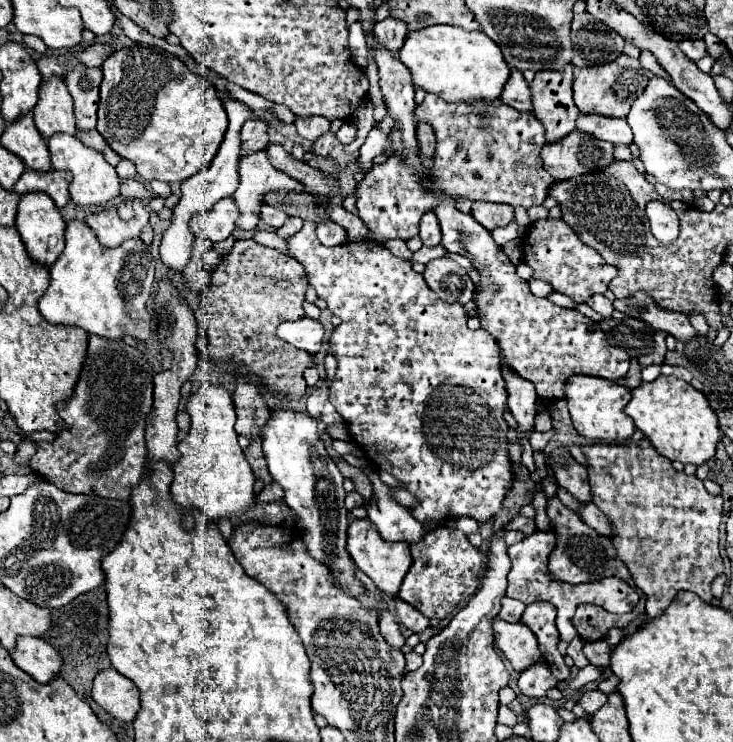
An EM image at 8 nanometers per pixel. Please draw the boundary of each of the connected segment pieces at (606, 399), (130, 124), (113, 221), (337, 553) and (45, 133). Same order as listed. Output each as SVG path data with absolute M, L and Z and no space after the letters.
M573 374L565 384L565 400L571 412L573 426L581 436L593 442L623 442L635 432L633 420L623 412L629 398L631 398L629 388L605 378Z
M133 42L115 50L101 66L101 102L97 130L107 144L121 156L137 166L137 174L145 180L181 182L207 168L221 146L221 138L227 130L227 114L221 106L215 86L203 76L189 72L185 62L167 50Z
M133 200L133 210L135 210L135 216L131 220L121 220L117 216L117 208L111 206L111 208L105 208L103 212L87 216L85 224L97 234L97 240L101 242L101 246L117 248L125 240L139 238L141 230L149 222L149 212L139 200Z
M275 408L271 422L263 430L263 454L267 458L273 482L277 482L285 492L285 504L297 516L297 526L303 532L301 536L307 546L307 554L329 568L341 590L347 590L353 598L365 594L367 588L357 578L355 562L345 546L349 512L343 506L347 496L343 490L343 476L319 440L317 420L299 412Z
M51 78L49 82L43 82L39 88L39 102L33 108L33 120L37 130L45 140L49 140L53 134L65 132L75 134L75 114L73 114L73 98L61 82L61 78Z

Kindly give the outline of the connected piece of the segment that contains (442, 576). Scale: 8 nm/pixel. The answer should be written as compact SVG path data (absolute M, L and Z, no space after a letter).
M437 526L429 530L423 540L411 544L411 556L413 564L401 584L399 596L415 606L423 616L443 620L479 590L483 554L469 542L463 532L447 526Z

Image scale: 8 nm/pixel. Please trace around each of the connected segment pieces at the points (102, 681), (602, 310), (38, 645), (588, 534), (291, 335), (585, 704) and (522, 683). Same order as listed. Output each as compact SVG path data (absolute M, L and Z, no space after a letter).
M115 668L103 670L95 676L93 700L121 722L133 722L139 712L137 686Z
M593 294L591 298L589 298L589 302L587 302L595 312L599 312L603 318L609 318L611 314L613 314L613 302L609 300L609 298L605 298L603 294Z
M19 636L15 648L9 650L9 656L23 672L33 676L33 680L41 684L57 676L61 668L61 656L57 654L57 650L43 638L35 636Z
M549 498L547 516L553 524L553 532L557 538L557 544L555 544L553 552L549 554L549 564L547 564L549 576L553 580L567 582L567 584L581 584L581 582L601 580L607 576L619 576L625 582L633 584L631 574L629 574L627 566L617 558L617 552L615 552L611 540L607 536L597 534L593 528L585 526L585 522L581 522L581 518L577 518L577 514L573 510L563 506L559 502L559 498Z
M299 318L293 322L283 322L277 328L277 336L295 348L307 350L311 354L317 354L323 344L323 326L319 320L311 318Z
M591 690L591 692L585 692L585 694L581 696L579 706L591 716L591 714L595 714L605 702L607 702L607 696L605 696L603 692L599 692L599 690Z
M537 662L531 664L527 670L519 674L519 690L525 696L531 698L543 698L549 688L557 686L557 680L551 676L551 670L547 662Z

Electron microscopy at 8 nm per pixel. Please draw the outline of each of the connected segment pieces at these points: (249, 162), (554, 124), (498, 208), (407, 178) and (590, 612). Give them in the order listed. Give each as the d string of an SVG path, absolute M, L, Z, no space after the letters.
M257 150L253 154L247 154L241 158L239 162L239 188L233 194L233 198L237 200L239 206L239 220L237 220L237 230L255 230L259 224L259 210L265 202L265 196L273 190L303 190L301 184L297 184L293 178L289 178L285 172L279 172L271 162L269 162L269 154L267 150Z
M567 66L563 72L555 72L555 70L541 70L535 74L535 80L529 84L531 90L531 102L533 102L533 114L541 120L541 124L545 126L545 138L547 142L559 142L561 138L565 138L569 132L575 130L575 120L581 114L573 102L573 92L571 92L571 84L573 84L573 68Z
M481 200L481 202L473 202L471 214L481 226L485 226L487 230L493 230L497 226L507 226L513 220L513 206Z
M389 156L385 164L373 166L365 182L369 188L363 188L363 180L357 184L357 210L369 228L369 238L375 242L385 242L389 238L407 240L419 234L421 214L425 210L433 210L441 200L441 194L431 194L431 184L421 184L413 168L405 166L397 156Z
M641 594L639 608L631 610L625 616L609 614L597 606L591 606L591 604L579 604L577 612L573 616L573 626L575 626L577 634L581 636L581 640L585 640L585 642L603 640L611 628L625 628L631 620L635 620L643 612L645 612L645 596L643 594Z

